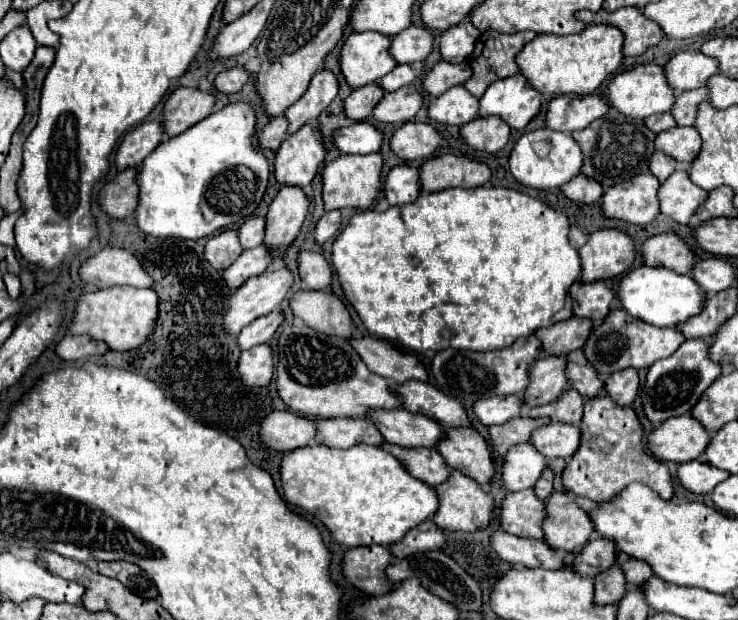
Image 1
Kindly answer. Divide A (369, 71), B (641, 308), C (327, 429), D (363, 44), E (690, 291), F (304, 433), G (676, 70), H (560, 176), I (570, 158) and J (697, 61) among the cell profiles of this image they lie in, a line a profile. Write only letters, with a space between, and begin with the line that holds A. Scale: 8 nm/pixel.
A D
B E
C
F
G J
H I

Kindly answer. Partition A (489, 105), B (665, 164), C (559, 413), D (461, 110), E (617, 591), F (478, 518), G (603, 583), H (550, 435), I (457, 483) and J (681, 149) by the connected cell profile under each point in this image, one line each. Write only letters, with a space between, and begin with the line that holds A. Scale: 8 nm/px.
A
B
C
D
E G
F I
H
J

